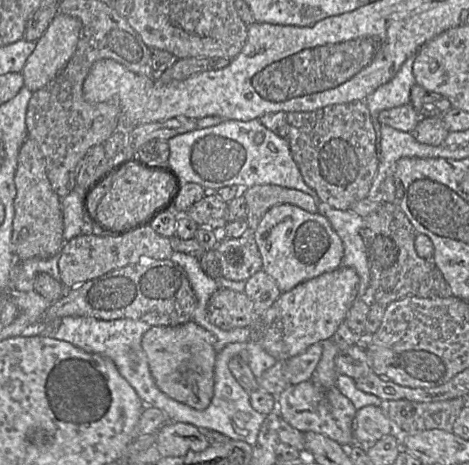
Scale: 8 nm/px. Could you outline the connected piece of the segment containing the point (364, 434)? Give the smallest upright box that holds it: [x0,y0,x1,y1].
[353,405,394,447]

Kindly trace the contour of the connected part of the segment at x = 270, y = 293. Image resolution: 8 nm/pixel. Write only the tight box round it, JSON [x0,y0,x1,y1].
[244,270,282,315]

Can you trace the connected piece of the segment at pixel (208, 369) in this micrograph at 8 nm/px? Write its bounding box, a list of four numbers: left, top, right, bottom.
[141,321,218,409]

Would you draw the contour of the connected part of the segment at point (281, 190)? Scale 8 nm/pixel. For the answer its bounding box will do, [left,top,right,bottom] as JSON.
[243,185,317,231]

